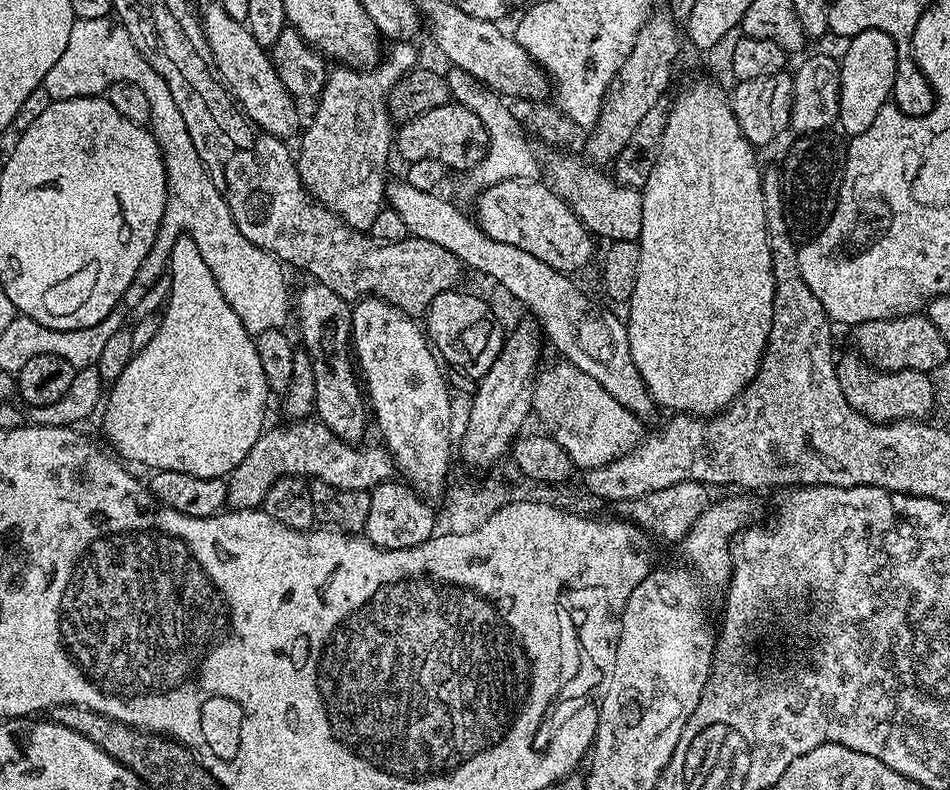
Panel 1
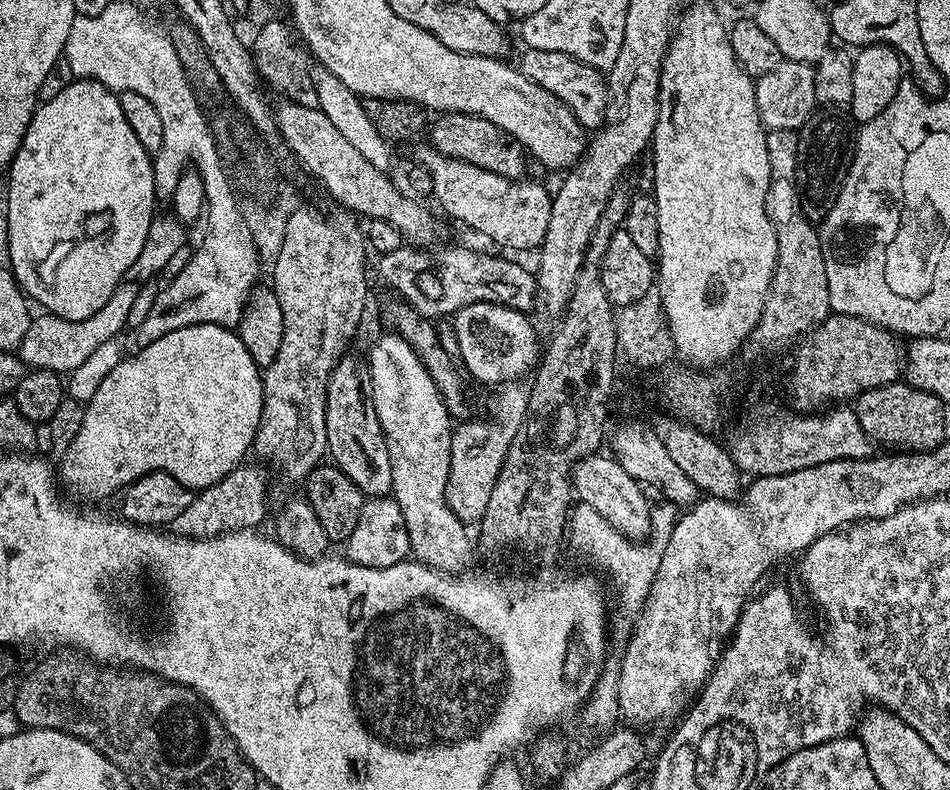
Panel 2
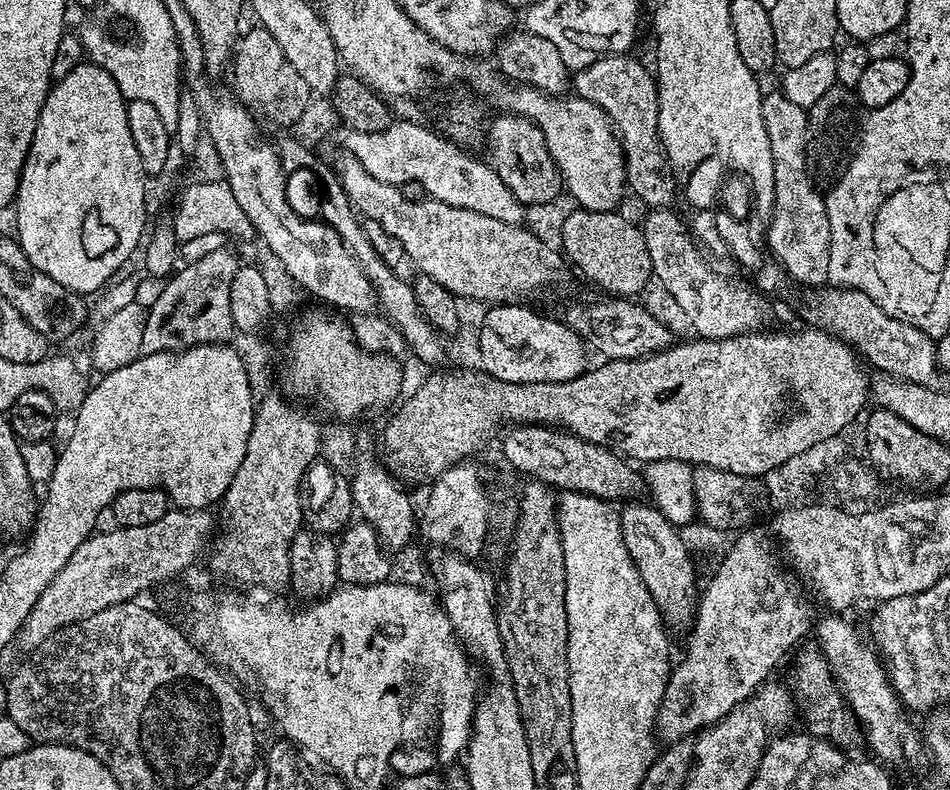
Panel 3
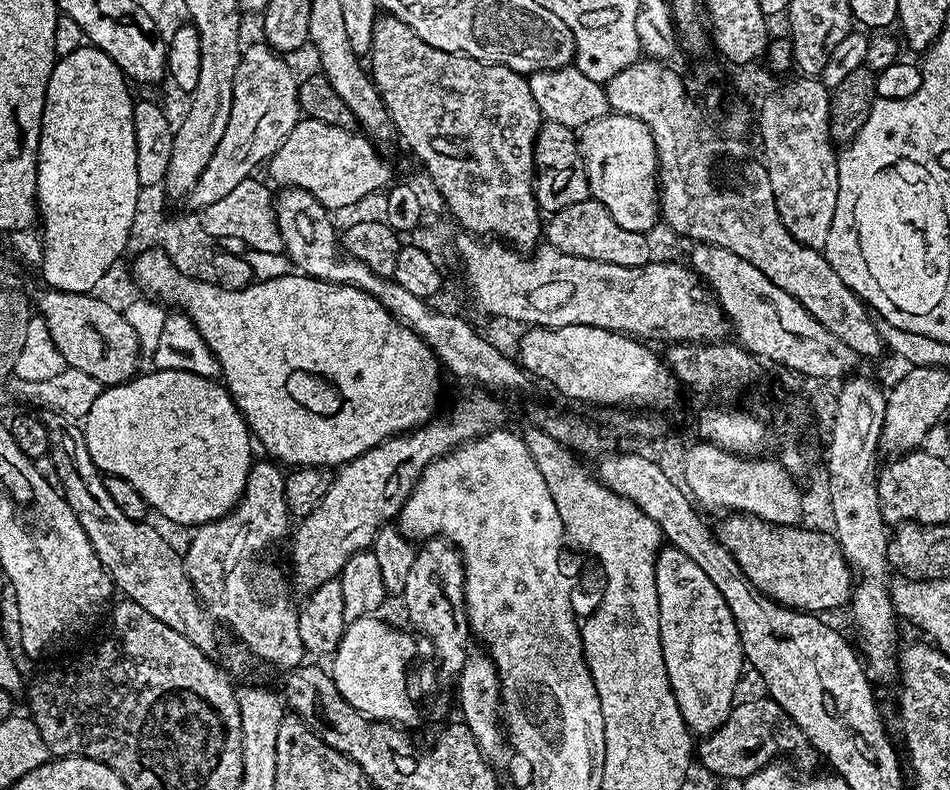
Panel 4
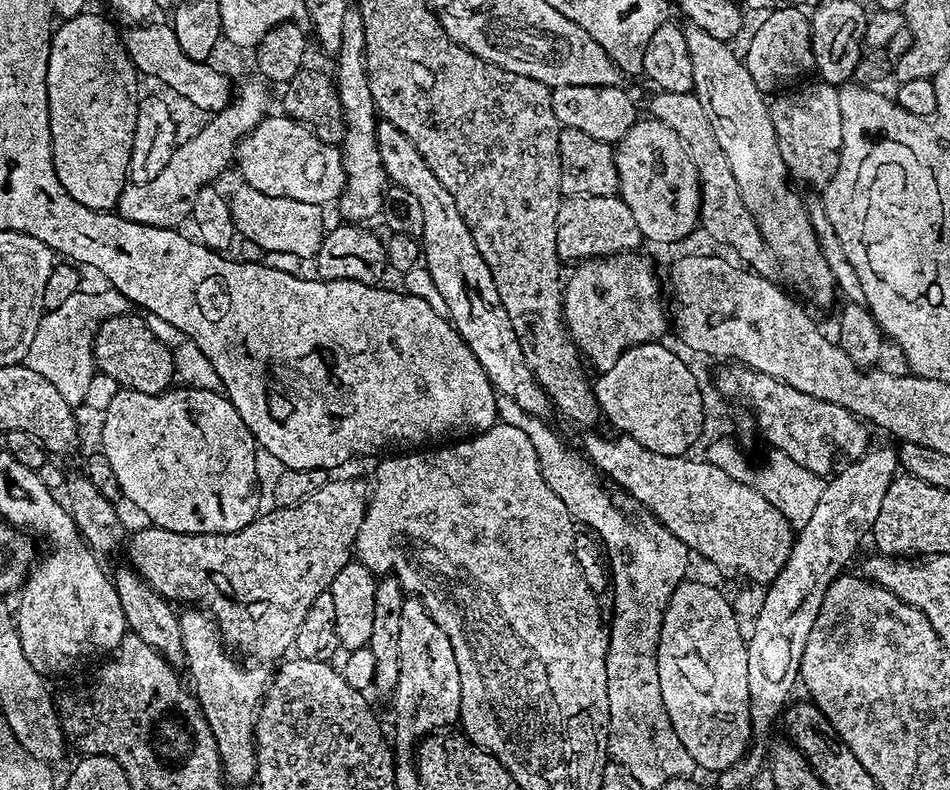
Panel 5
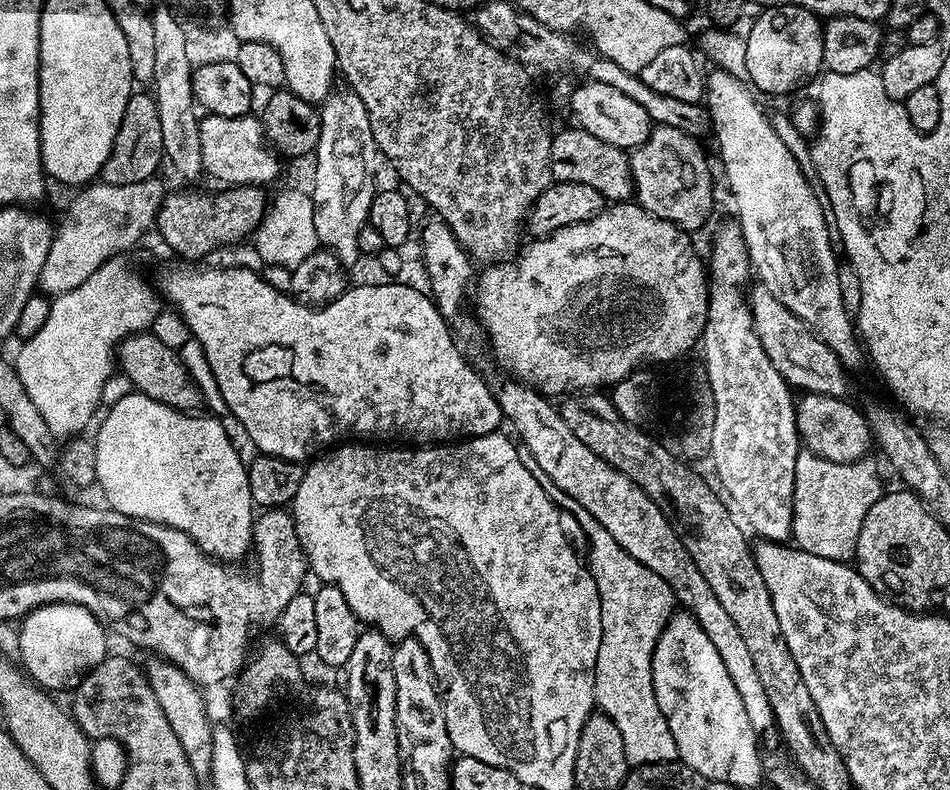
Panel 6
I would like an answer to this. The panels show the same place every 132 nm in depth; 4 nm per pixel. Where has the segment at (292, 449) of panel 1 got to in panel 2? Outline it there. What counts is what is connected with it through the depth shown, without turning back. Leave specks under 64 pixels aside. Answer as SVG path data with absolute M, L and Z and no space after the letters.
M249 466L236 468L226 478L214 482L214 486L193 495L190 506L178 514L174 528L179 535L193 540L211 540L214 536L226 536L230 532L247 532L259 529L268 504L264 501L264 480Z

